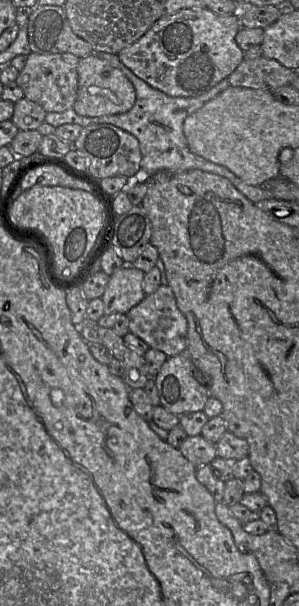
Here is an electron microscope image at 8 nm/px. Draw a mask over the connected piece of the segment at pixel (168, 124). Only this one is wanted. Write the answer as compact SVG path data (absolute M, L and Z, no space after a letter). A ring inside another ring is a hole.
M93 52L95 55L110 63L113 67L119 69L133 84L136 92L136 100L133 107L126 113L107 115L100 117L83 117L73 110L73 107L60 113L46 113L45 123L53 127L59 127L64 124L78 124L86 127L91 124L111 124L130 134L139 141L141 152L141 174L146 178L151 177L158 171L167 172L185 172L189 170L202 170L217 174L228 179L234 187L239 190L252 203L261 200L275 199L274 195L265 190L262 185L251 186L244 183L234 173L226 167L215 164L204 158L193 154L187 144L183 133L183 123L187 116L200 109L207 101L214 98L217 94L230 86L228 78L223 79L205 93L196 97L171 97L165 93L151 87L144 80L137 77L129 68L127 68L118 58L117 54L106 52Z

